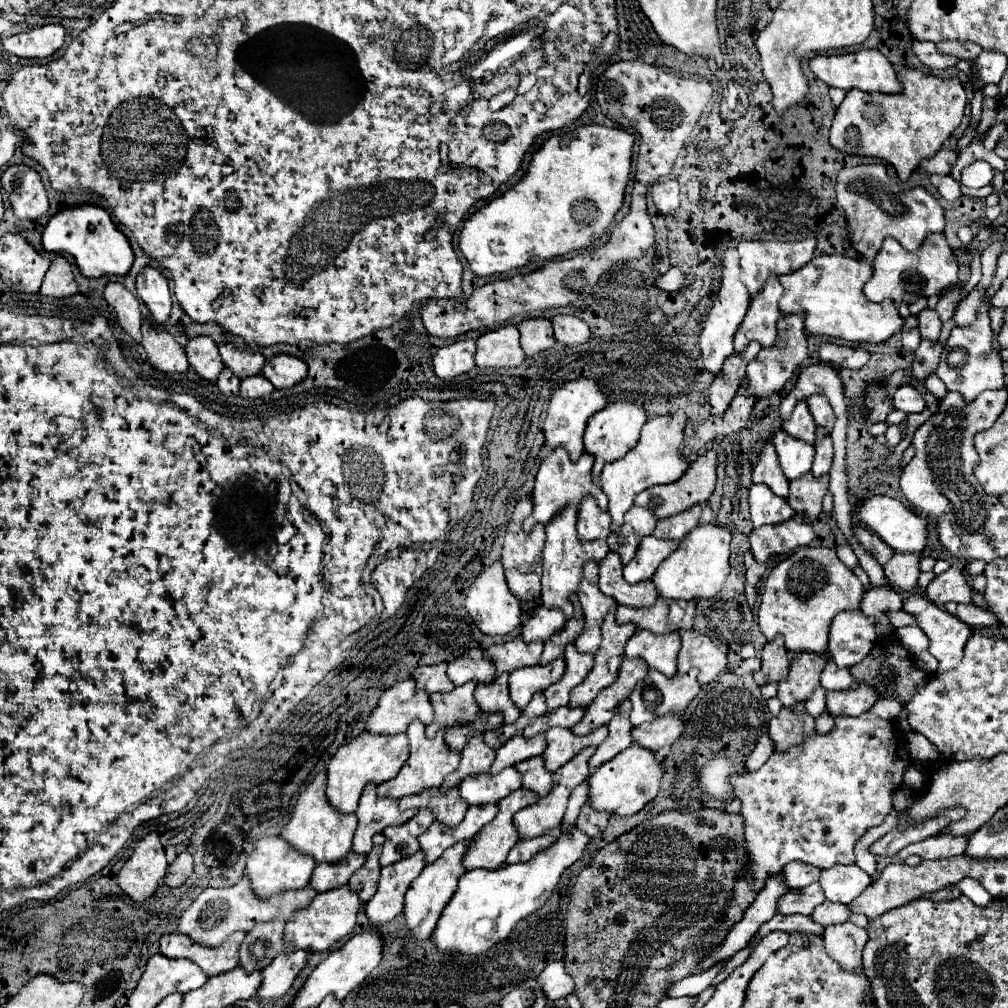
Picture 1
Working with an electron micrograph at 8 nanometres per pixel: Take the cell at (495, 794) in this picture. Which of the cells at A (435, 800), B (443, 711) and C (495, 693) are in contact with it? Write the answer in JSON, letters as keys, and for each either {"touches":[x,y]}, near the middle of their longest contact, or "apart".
{"A":{"touches":[461,797]},"B":"apart","C":"apart"}

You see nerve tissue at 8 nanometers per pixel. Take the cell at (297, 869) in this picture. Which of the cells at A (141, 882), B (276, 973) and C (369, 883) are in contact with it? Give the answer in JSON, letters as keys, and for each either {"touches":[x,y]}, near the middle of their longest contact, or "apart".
{"A":"apart","B":"apart","C":"apart"}

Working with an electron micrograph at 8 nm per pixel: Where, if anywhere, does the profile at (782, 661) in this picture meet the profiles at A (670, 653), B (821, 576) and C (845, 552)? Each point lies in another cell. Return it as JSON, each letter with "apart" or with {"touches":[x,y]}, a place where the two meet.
{"A":"apart","B":{"touches":[783,639]},"C":"apart"}

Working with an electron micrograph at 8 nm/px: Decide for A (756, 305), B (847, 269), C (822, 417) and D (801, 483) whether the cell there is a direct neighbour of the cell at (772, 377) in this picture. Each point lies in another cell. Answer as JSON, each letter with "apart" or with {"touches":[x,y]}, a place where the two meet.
{"A":{"touches":[776,334]},"B":{"touches":[803,320]},"C":"apart","D":"apart"}

